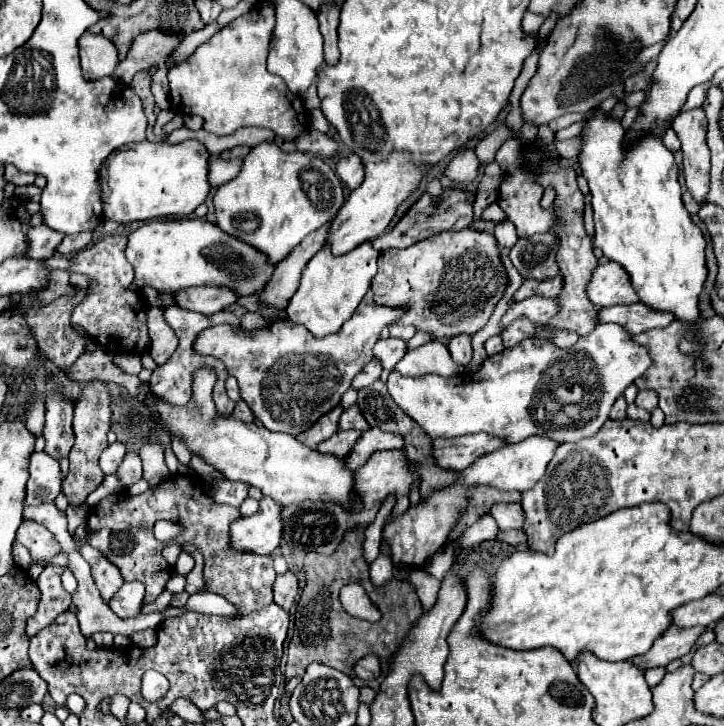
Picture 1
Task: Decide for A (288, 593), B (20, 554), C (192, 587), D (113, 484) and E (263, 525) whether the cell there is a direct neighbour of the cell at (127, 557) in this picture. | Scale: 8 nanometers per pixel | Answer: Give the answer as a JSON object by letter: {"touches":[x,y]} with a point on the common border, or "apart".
{"A":{"touches":[272,587]},"B":"apart","C":{"touches":[202,557]},"D":{"touches":[106,497]},"E":{"touches":[243,549]}}

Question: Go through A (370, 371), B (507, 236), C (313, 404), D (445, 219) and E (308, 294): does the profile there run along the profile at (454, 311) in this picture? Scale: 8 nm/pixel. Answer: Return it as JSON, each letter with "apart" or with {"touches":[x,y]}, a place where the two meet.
{"A":"apart","B":{"touches":[496,241]},"C":{"touches":[388,305]},"D":{"touches":[425,239]},"E":{"touches":[376,270]}}

